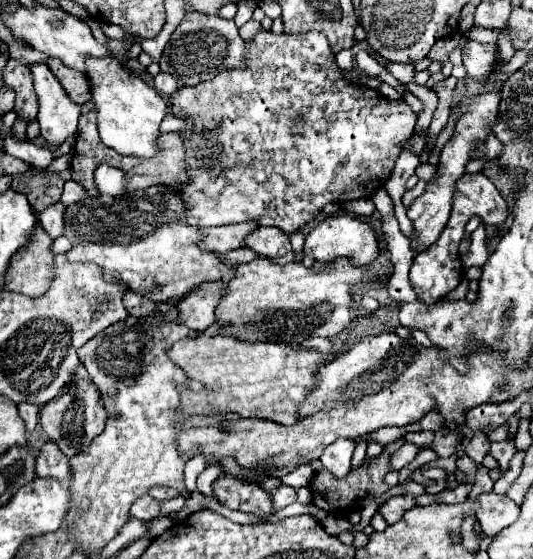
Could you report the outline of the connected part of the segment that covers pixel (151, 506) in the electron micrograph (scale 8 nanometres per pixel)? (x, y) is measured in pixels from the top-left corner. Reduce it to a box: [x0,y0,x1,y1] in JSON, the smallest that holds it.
[131,495,161,521]

